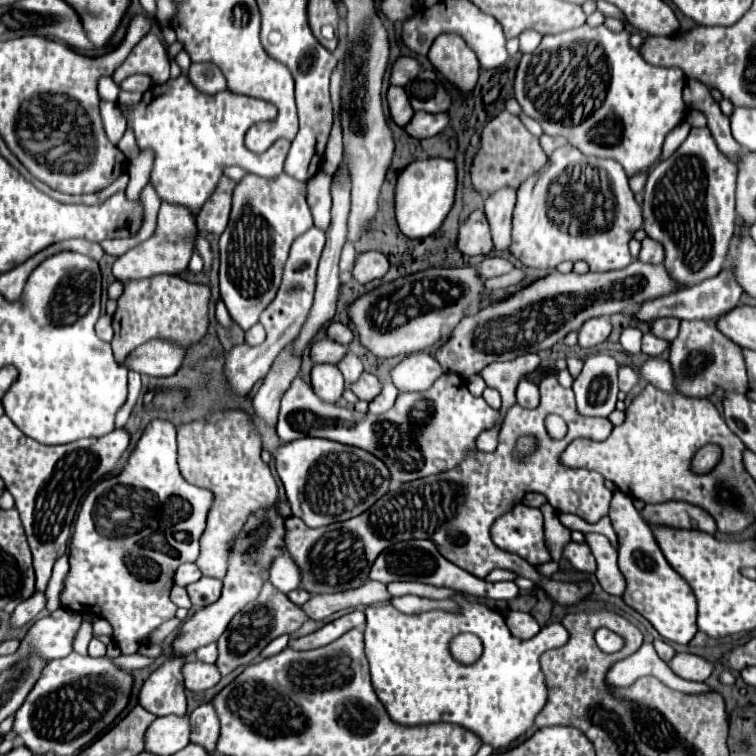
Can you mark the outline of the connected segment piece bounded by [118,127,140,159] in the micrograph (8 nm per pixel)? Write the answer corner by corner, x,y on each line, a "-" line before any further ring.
128,127
126,129
126,133
124,133
124,137
118,141
118,149
128,157
128,159
134,159
134,157
138,157
138,153
140,153
140,149
138,149
138,145
136,145
136,141
134,141
134,137
132,137
132,129

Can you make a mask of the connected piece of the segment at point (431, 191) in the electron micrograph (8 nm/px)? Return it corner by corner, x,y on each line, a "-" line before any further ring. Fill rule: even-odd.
422,159
406,165
396,179
396,221
410,239
430,237
452,209
456,193
456,167
450,159

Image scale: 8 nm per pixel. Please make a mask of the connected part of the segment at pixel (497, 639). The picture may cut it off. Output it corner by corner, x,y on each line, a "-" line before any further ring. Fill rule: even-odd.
454,597
456,603
464,607
462,613
448,611
426,611
418,615
400,613
392,603
366,607
366,657
370,661
372,685
386,711
396,723
402,725
422,725
422,723
460,723
462,727
478,733
484,743
490,743
496,751
508,749
514,739
534,725
534,717
546,701
546,685
540,671
540,655
552,647
561,647
569,639
569,633
560,622
550,623
532,639
518,639
510,635
504,617
480,603
470,603
464,597
-
458,633
474,633
482,639
484,653
474,665
458,663
450,651
448,643

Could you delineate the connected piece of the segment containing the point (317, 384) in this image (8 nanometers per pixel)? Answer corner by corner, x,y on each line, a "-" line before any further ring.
322,363
312,367
312,387
324,401
336,403
344,393
344,377
336,365

